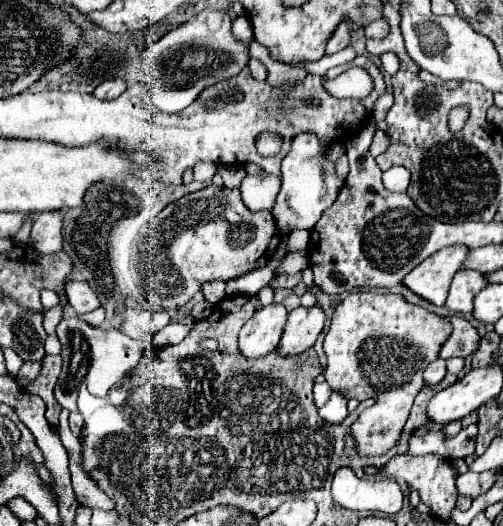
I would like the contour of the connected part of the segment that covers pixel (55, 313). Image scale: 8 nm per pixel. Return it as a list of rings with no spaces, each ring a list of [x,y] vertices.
[[[58,304],[58,306],[54,306],[54,308],[50,308],[50,310],[46,310],[46,314],[44,314],[44,328],[46,328],[46,332],[50,334],[50,336],[56,336],[56,322],[60,322],[60,318],[64,316],[64,304]]]

